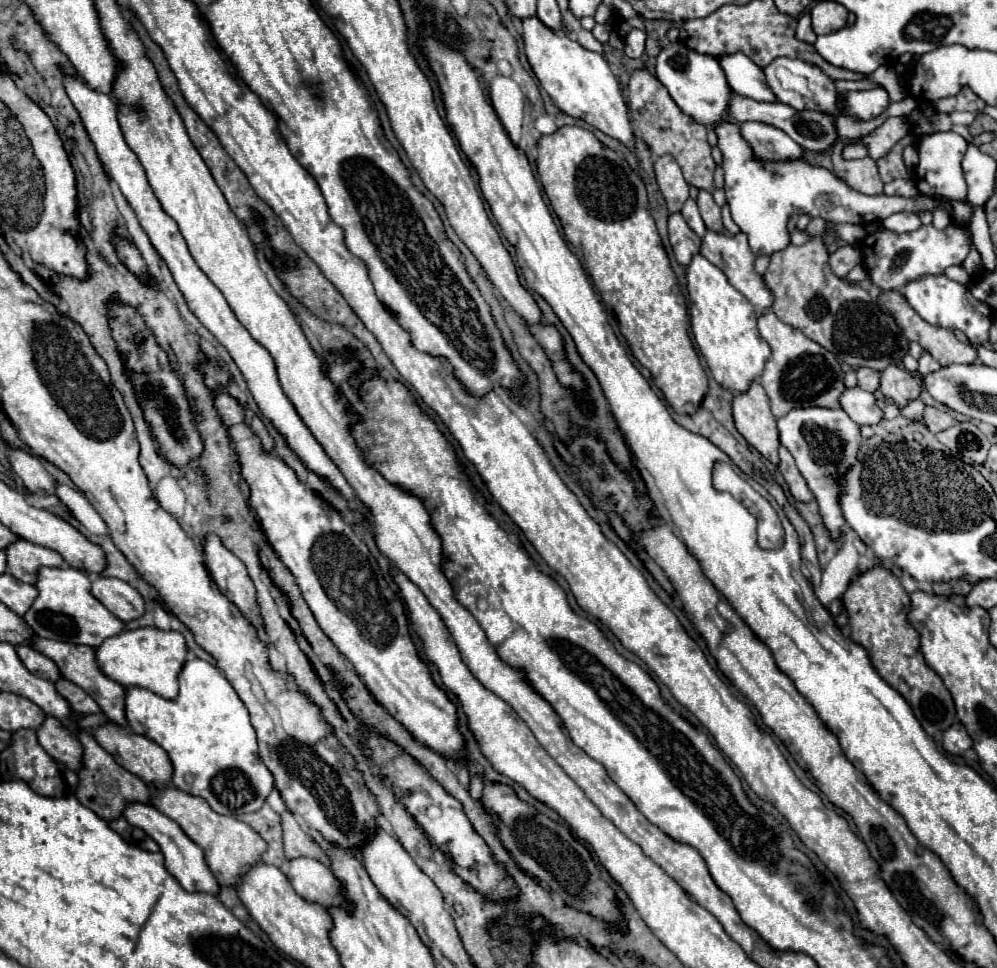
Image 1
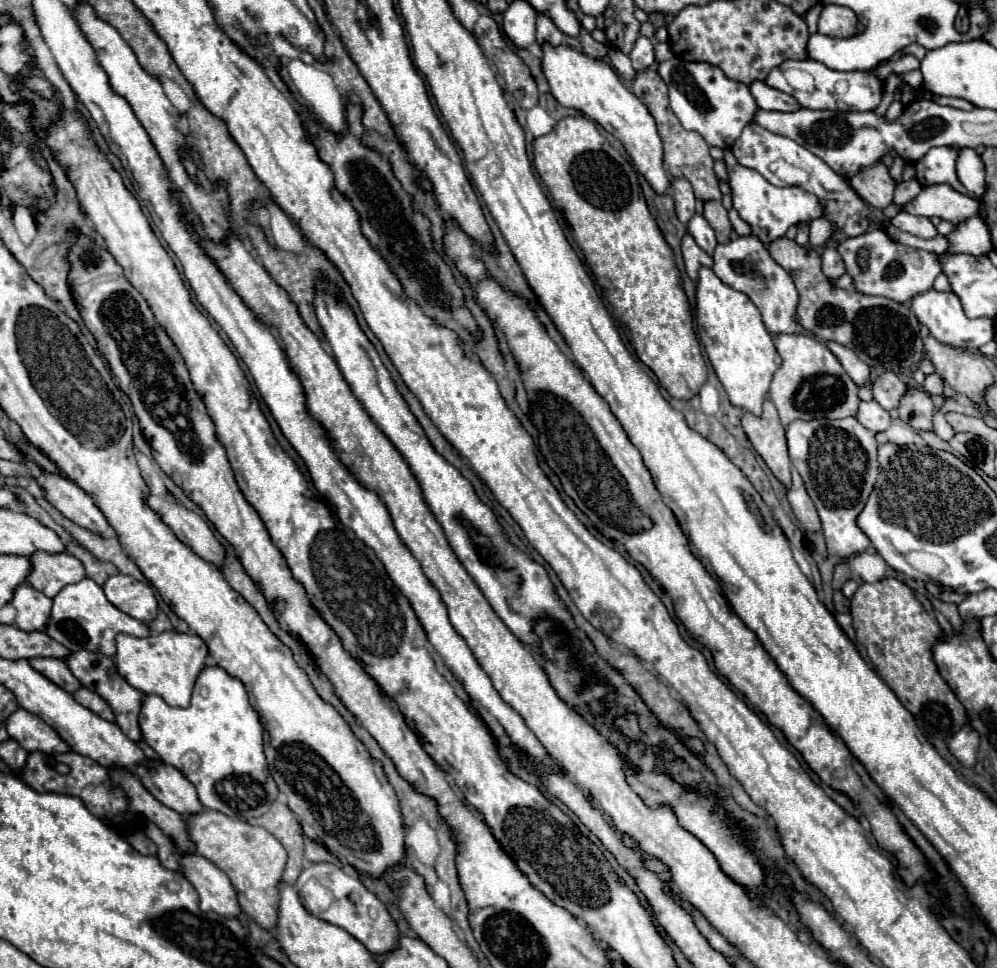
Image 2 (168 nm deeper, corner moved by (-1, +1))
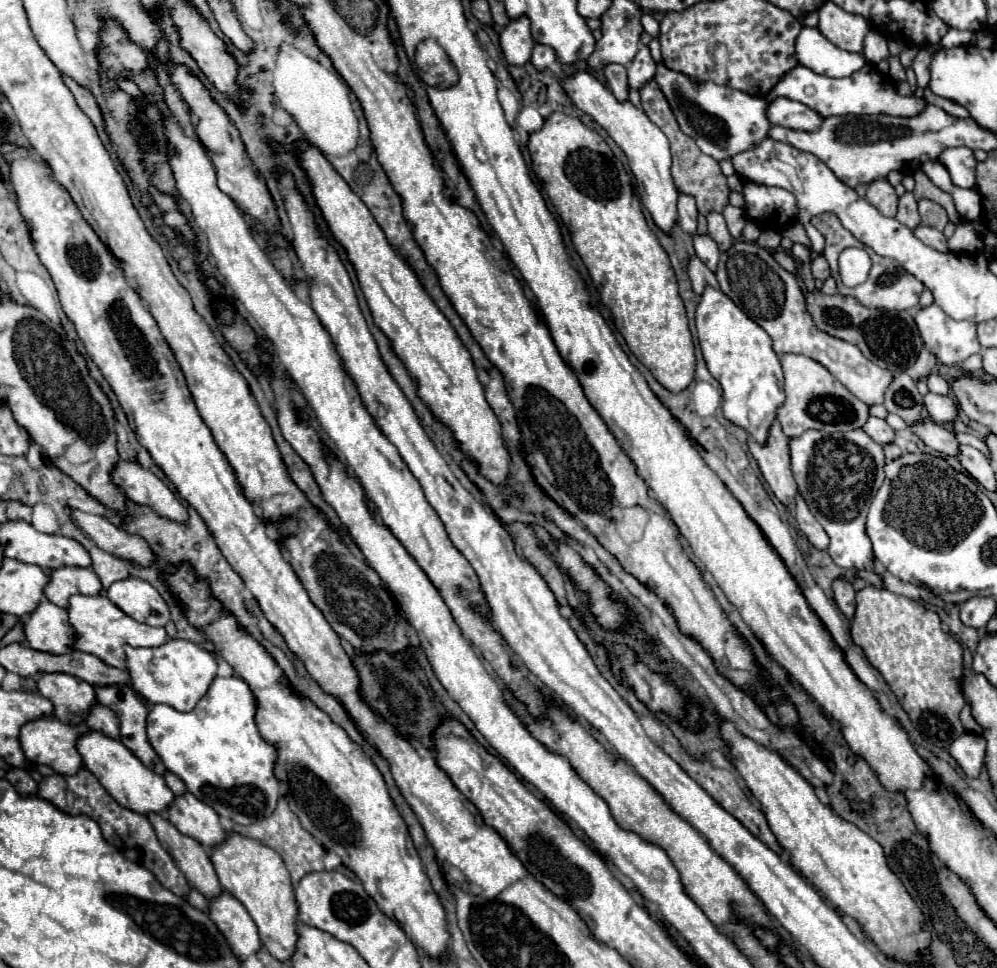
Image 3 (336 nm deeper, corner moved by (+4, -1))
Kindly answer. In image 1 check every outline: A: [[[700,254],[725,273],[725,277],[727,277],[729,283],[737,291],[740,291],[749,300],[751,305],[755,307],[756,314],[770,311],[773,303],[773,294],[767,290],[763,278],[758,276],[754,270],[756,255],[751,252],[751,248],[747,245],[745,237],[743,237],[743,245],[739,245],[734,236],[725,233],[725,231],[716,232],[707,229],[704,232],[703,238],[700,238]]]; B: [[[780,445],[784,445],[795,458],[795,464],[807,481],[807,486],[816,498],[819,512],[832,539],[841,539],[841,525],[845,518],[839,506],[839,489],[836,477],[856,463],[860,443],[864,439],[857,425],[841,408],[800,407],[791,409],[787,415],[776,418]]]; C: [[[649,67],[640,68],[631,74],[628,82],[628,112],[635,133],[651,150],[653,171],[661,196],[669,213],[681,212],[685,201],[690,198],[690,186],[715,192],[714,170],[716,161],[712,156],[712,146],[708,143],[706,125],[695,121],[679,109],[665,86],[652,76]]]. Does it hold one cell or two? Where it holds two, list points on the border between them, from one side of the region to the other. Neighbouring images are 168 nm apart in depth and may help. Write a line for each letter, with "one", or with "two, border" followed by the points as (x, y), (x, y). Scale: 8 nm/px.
A: one
B: one
C: two, border (654, 157), (660, 154), (669, 154), (678, 165), (682, 177), (689, 186)

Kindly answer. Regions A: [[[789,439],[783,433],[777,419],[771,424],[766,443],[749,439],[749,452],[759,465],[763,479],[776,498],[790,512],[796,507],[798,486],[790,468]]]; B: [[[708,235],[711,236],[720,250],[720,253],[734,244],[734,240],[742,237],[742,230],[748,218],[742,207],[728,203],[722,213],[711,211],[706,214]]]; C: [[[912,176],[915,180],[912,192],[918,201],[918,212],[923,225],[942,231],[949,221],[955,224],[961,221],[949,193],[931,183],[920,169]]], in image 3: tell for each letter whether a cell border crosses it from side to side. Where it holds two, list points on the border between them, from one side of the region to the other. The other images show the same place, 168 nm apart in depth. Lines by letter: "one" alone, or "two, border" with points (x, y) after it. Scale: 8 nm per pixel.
A: one
B: two, border (722, 213), (726, 227), (735, 239)
C: two, border (918, 201), (921, 198), (935, 201), (944, 209), (950, 220)

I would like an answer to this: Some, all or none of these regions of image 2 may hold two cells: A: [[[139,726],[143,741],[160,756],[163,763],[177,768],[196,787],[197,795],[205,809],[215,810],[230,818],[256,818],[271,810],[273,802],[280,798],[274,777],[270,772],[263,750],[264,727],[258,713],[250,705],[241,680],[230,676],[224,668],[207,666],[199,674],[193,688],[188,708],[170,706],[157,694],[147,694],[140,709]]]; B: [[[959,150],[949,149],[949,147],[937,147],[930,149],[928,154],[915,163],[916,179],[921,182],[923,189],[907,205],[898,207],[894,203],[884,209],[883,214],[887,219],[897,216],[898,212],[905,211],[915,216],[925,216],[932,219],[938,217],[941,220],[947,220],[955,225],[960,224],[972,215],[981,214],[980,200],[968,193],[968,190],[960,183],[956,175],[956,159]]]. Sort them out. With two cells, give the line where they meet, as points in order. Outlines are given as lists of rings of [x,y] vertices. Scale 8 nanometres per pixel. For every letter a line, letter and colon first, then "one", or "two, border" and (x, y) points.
A: one
B: two, border (923, 185), (947, 183), (957, 191), (975, 198)

